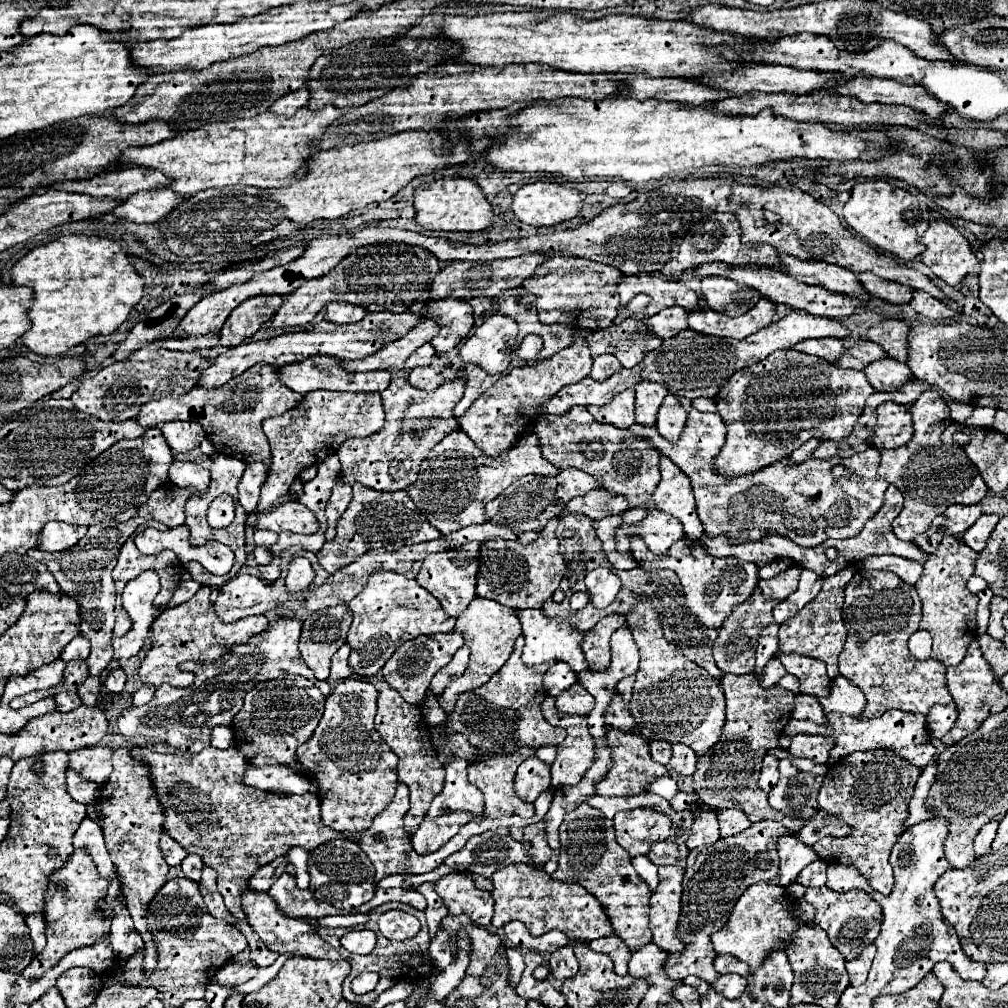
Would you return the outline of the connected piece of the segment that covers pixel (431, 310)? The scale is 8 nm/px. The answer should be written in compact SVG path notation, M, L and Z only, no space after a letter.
M444 297L426 301L426 311L420 313L422 319L438 321L438 337L432 337L430 345L438 351L454 349L472 329L472 307L468 301L458 301L456 297Z

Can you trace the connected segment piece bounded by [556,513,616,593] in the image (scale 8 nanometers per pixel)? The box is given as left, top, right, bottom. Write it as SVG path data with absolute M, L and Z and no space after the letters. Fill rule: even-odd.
M564 515L560 517L560 525L556 529L556 537L560 541L560 553L564 559L572 559L568 565L566 575L576 575L576 583L564 579L562 587L566 593L576 587L576 591L586 591L584 575L590 569L596 567L608 567L616 571L610 561L606 561L606 553L602 551L602 541L598 541L594 521L586 515Z

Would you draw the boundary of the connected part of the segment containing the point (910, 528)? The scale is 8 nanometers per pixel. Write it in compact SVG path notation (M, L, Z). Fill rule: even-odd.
M928 389L918 397L918 403L910 407L910 413L914 419L914 437L898 449L880 451L882 461L878 467L880 477L896 485L904 495L904 509L892 523L894 535L902 541L914 541L914 537L924 533L932 519L944 513L952 503L976 505L988 493L986 483L970 457L958 447L940 441L942 431L952 423L946 399L938 391Z

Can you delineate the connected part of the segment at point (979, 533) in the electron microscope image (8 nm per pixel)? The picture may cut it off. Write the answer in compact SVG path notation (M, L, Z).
M980 515L980 519L962 535L962 541L968 547L972 547L974 551L982 551L986 547L990 533L994 531L998 519L1000 519L998 515Z

